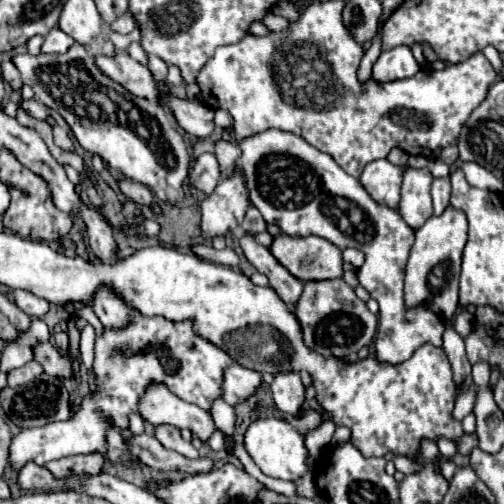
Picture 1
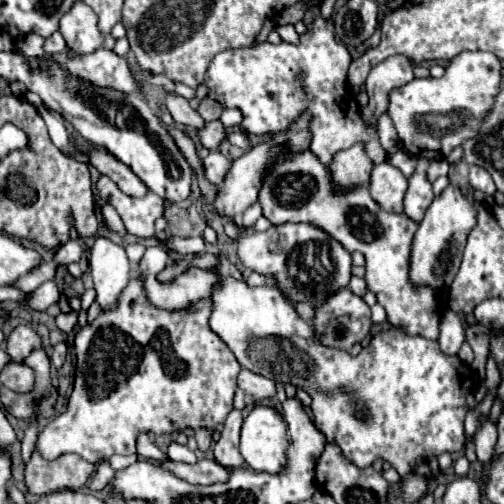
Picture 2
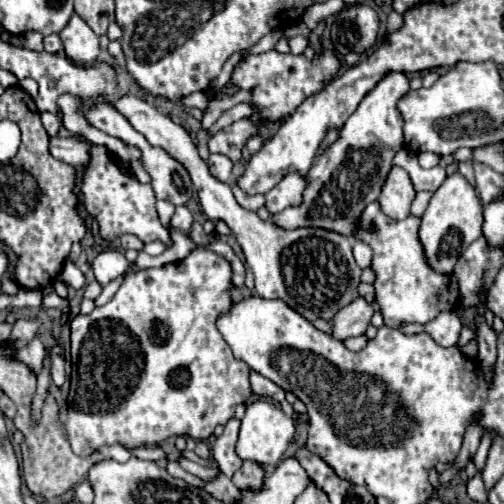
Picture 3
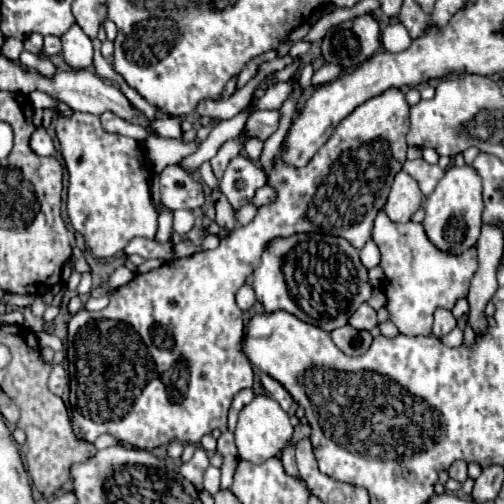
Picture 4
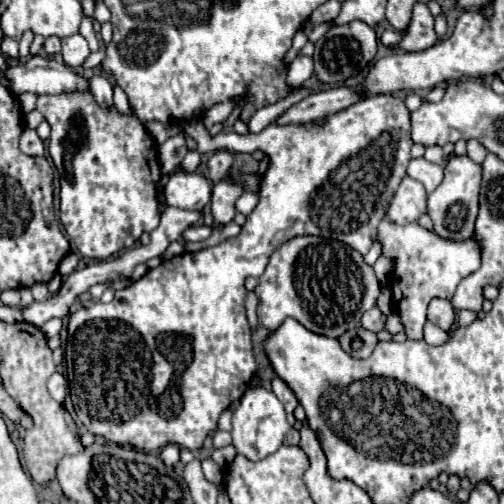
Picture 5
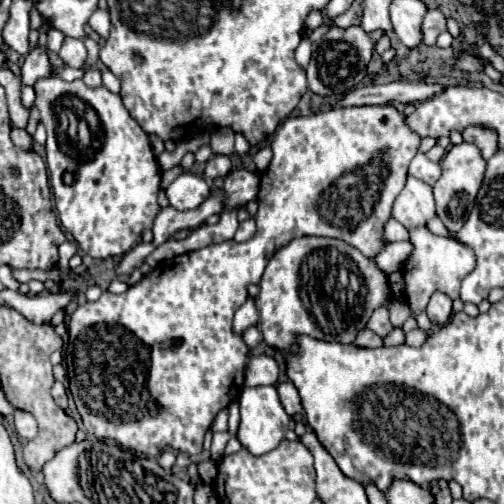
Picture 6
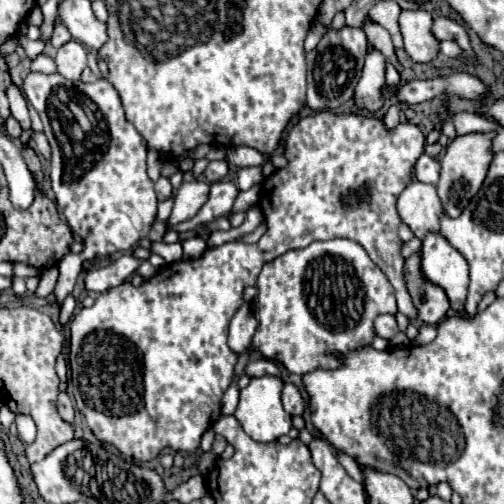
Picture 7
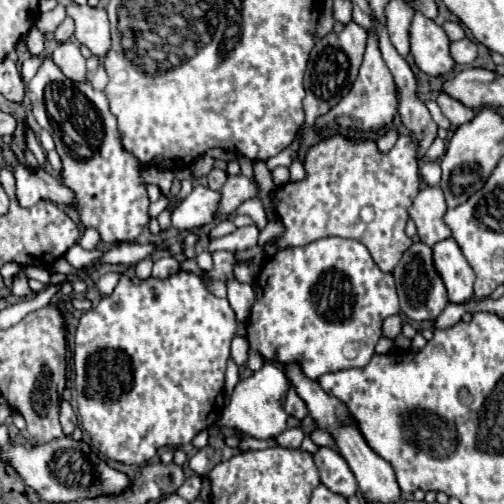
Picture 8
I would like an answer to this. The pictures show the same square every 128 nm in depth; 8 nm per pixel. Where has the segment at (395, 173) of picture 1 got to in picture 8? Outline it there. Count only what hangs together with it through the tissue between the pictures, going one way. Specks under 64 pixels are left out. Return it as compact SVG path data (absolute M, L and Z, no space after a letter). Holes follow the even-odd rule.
M424 188L412 202L410 218L416 222L418 236L424 244L434 246L440 240L450 238L452 230L444 224L446 202L440 188Z

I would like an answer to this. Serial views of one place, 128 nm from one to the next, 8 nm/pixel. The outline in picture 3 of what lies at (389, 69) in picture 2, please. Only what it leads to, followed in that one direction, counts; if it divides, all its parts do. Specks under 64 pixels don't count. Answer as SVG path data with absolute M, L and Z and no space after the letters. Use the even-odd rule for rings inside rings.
M390 72L376 84L376 88L360 102L356 112L346 120L334 144L324 154L316 156L312 168L306 174L306 188L298 206L270 216L270 222L284 230L294 228L324 228L344 236L354 236L358 220L370 202L376 202L388 172L392 170L392 158L404 148L402 114L398 112L400 98L410 90L408 80L402 72Z

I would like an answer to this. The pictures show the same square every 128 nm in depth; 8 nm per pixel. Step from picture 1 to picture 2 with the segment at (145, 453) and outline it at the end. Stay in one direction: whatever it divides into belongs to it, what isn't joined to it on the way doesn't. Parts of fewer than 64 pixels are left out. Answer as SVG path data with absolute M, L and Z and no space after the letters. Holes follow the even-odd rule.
M202 460L196 464L182 464L182 462L164 462L162 468L168 468L172 474L176 474L178 478L192 482L192 484L216 484L216 482L228 482L230 478L230 470L226 470L224 466L220 466L214 460Z

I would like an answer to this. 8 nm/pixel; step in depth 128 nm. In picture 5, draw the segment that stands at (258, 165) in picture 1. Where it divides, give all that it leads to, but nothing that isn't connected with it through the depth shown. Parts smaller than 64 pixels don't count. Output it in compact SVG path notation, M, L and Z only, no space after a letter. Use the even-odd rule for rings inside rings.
M242 194L236 202L236 210L248 216L256 208L256 204L258 204L258 194ZM384 218L380 222L378 228L378 242L382 242L384 246L384 254L390 256L394 260L394 284L392 284L392 302L394 308L398 312L398 316L402 318L402 324L406 328L406 336L410 340L422 340L422 328L426 322L426 308L428 302L432 298L452 298L456 292L456 286L460 284L460 280L472 272L476 272L476 268L480 268L480 248L474 240L464 240L464 242L454 242L454 240L446 240L430 230L424 230L420 224L412 222L412 224L394 224L388 218Z

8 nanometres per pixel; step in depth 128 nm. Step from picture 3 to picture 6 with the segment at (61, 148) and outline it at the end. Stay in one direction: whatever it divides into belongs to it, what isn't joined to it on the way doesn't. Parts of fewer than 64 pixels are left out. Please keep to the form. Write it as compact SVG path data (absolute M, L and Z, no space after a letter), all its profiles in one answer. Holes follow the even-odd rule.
M12 128L10 138L20 148L32 148L32 136L26 130L22 130L22 128Z

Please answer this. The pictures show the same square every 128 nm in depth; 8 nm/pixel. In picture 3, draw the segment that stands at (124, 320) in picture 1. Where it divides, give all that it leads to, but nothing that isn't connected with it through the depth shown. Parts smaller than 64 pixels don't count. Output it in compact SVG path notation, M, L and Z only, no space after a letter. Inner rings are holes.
M114 250L98 254L94 258L94 262L92 262L92 270L96 274L96 280L102 286L106 286L110 280L118 278L120 274L124 274L128 268L130 268L130 262L124 258L124 254L122 252L114 252Z

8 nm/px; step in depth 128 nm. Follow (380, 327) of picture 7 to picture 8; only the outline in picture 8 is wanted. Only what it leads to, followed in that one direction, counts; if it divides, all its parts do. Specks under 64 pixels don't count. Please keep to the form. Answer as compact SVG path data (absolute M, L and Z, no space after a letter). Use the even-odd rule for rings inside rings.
M390 316L388 320L384 320L382 332L384 332L384 336L386 336L386 338L394 340L394 338L402 332L402 318L400 318L400 316Z

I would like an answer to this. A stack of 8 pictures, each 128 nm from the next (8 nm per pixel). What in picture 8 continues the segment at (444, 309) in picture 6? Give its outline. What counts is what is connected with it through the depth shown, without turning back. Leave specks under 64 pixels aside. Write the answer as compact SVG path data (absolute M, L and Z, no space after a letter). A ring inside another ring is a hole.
M422 242L412 244L404 252L404 256L400 258L398 266L392 270L392 276L394 276L398 298L400 298L400 310L406 314L408 320L432 322L446 308L446 304L448 304L446 288L444 288L444 282L442 282L440 274L434 268L430 246L426 246Z

